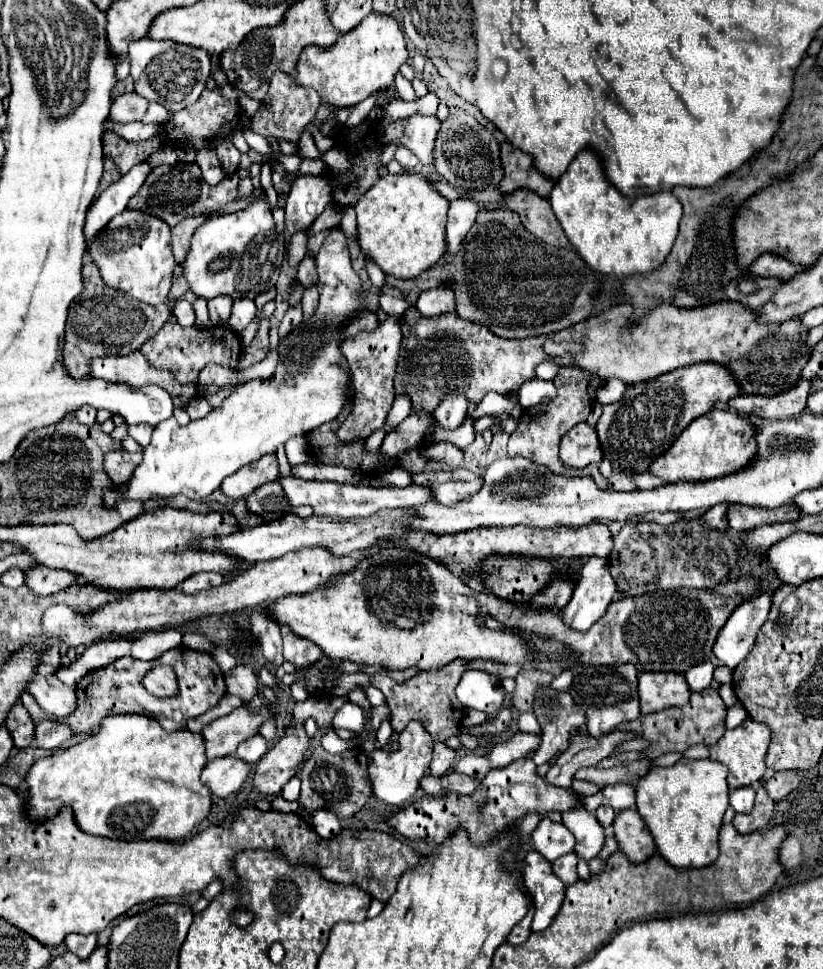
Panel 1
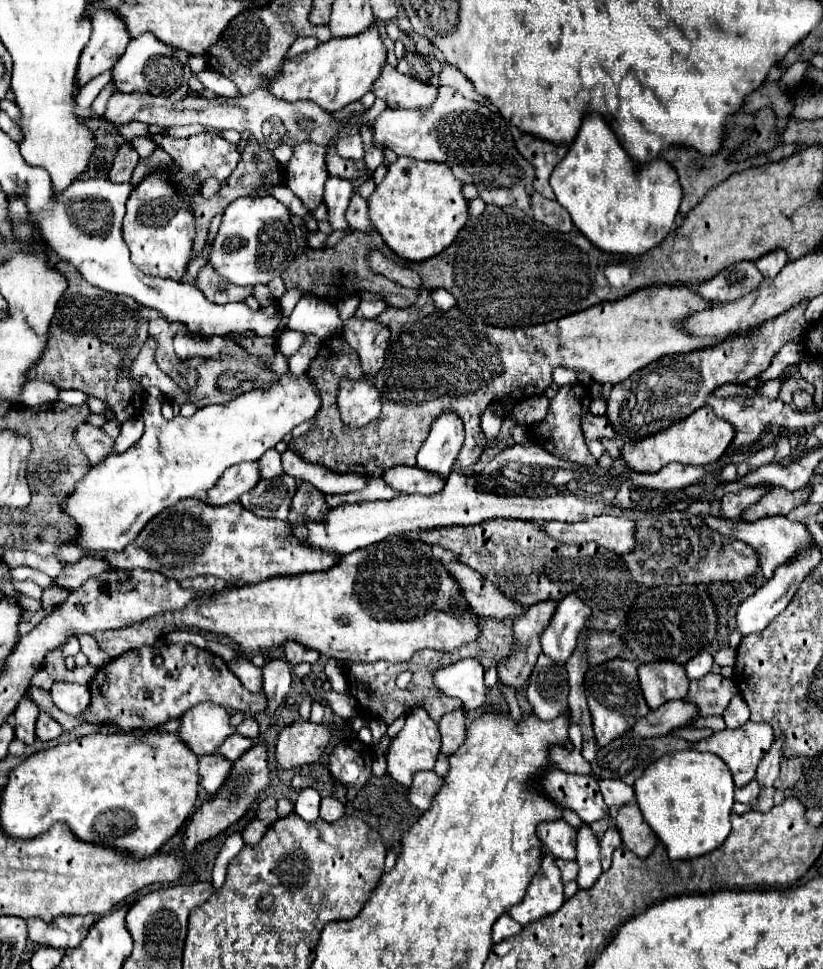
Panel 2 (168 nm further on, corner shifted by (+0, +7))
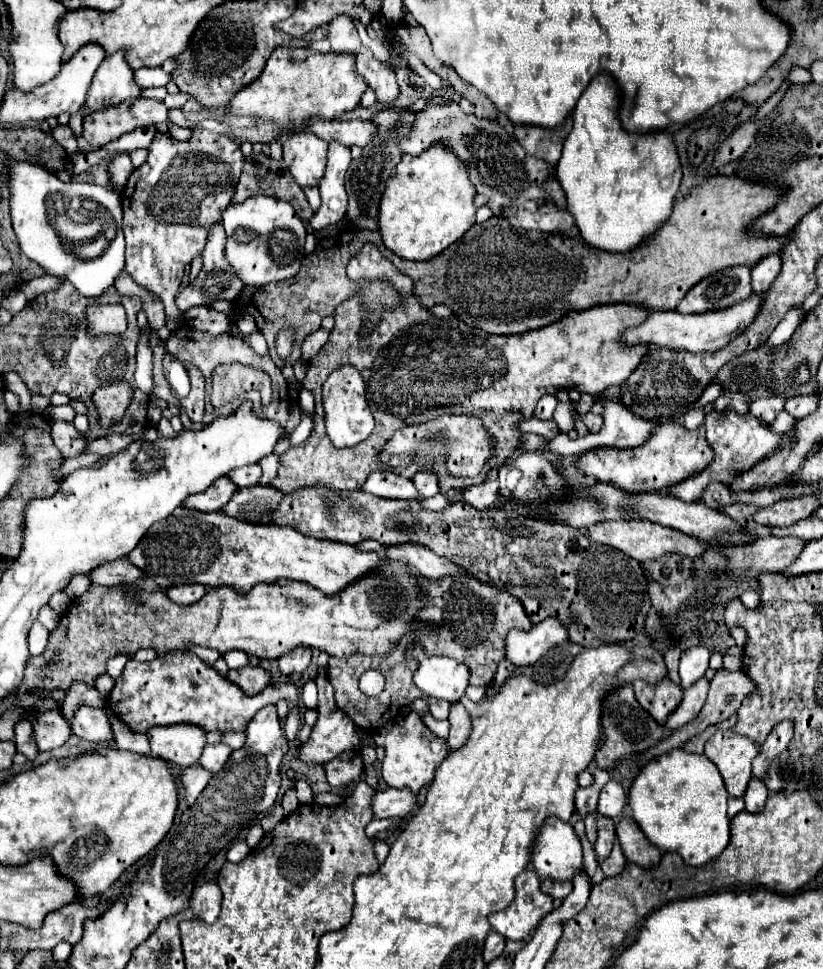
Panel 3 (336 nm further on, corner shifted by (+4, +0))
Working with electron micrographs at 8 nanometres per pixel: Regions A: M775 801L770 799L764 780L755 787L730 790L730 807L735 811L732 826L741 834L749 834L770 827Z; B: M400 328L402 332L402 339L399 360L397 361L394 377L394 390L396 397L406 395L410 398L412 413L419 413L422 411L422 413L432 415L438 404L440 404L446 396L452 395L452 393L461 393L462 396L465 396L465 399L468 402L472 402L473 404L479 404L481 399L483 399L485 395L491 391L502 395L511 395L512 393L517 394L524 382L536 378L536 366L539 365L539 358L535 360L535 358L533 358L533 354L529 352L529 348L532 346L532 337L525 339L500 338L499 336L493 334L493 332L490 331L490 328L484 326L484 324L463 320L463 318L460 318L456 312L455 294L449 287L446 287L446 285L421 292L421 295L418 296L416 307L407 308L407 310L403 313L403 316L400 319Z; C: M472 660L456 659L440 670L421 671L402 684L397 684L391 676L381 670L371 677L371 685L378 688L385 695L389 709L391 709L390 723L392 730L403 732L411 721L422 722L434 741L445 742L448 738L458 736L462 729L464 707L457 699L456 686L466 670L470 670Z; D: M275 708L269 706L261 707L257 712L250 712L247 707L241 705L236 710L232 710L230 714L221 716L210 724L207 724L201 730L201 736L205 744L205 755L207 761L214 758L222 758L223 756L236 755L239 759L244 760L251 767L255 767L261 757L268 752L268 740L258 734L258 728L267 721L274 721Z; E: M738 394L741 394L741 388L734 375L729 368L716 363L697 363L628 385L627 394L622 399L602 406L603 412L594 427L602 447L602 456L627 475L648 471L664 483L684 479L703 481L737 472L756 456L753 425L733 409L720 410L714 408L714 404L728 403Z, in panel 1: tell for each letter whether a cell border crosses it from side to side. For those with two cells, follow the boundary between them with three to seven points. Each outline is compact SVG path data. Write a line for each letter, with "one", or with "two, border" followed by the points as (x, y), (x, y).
A: two, border (755, 787), (755, 797), (750, 810), (745, 813), (735, 813)
B: two, border (416, 306), (416, 309), (426, 316), (438, 315), (445, 311), (455, 311)
C: one
D: two, border (257, 733), (245, 739), (235, 749), (235, 753)
E: two, border (714, 408), (696, 417), (651, 464), (648, 470)

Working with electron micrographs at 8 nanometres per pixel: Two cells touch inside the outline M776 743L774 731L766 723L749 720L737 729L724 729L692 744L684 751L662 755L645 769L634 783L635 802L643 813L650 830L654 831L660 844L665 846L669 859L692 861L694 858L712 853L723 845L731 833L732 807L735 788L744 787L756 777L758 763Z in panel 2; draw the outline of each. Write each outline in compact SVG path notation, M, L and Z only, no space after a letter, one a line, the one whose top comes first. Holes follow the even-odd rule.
M749 720L742 727L737 727L737 729L726 728L722 731L714 732L707 739L692 744L692 749L699 752L714 753L721 757L733 774L735 788L740 788L755 779L758 763L769 752L770 747L774 743L776 743L774 731L770 725L766 723L752 723Z
M689 748L662 755L635 780L634 790L637 806L640 807L650 830L657 835L659 843L665 846L671 860L692 861L694 858L712 853L723 845L731 833L730 816L735 791L733 774L725 761L714 753Z

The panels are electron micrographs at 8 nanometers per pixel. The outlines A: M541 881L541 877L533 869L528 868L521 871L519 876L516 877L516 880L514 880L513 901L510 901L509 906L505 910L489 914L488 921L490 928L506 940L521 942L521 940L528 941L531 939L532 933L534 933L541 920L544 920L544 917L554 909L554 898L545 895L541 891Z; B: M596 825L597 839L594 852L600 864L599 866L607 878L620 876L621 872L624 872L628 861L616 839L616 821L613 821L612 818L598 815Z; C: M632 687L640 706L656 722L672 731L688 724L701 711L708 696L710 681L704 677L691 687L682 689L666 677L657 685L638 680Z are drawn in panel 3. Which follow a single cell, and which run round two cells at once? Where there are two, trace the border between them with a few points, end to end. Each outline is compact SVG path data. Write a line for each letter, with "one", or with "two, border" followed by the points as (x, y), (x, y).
A: one
B: two, border (616, 839), (607, 858), (599, 863)
C: two, border (684, 689), (681, 701), (668, 716), (665, 725)

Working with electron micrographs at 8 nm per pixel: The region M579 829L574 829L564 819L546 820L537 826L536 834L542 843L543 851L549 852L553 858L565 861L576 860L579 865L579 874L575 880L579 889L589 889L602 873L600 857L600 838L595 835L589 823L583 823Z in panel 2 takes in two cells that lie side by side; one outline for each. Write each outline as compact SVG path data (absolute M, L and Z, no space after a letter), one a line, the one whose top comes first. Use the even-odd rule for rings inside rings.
M563 818L540 823L536 834L543 851L549 852L553 858L576 860L576 829Z
M589 823L576 829L576 863L579 874L575 880L579 889L589 889L602 873L600 838L595 835Z

